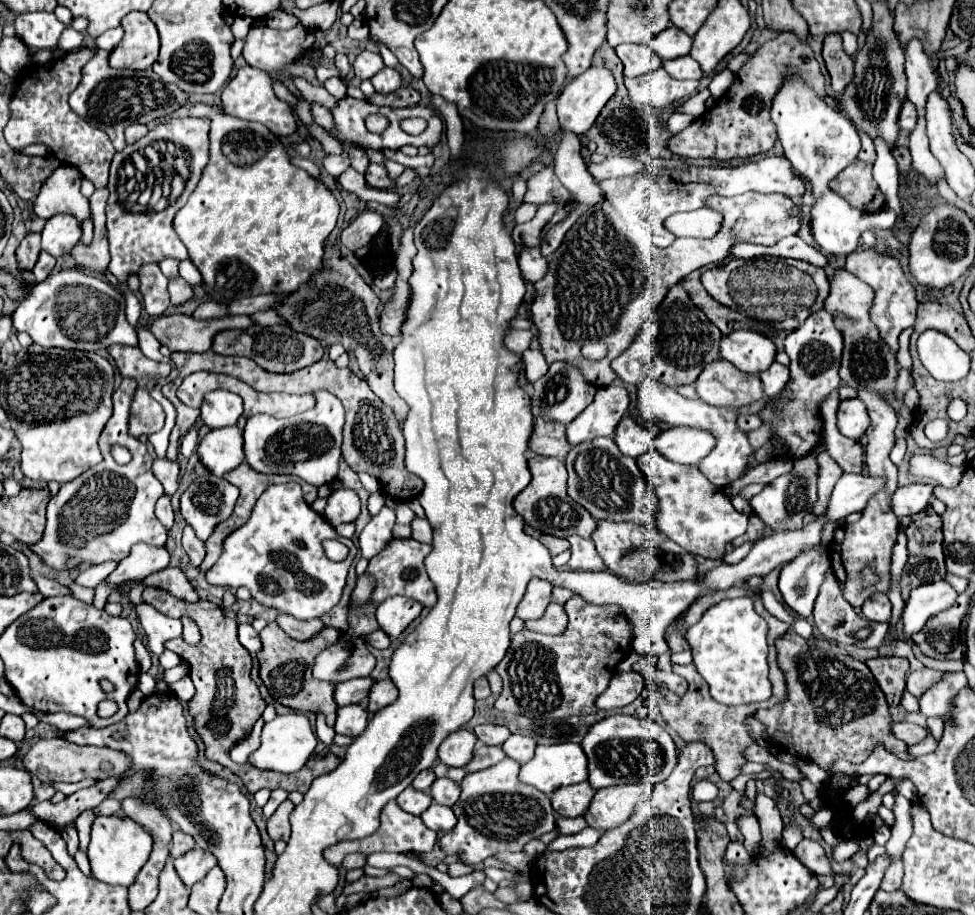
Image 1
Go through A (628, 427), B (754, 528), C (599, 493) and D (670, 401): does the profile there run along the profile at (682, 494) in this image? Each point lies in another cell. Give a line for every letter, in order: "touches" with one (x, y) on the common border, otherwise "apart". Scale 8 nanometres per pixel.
A: touches (644, 452)
B: touches (744, 532)
C: touches (657, 505)
D: touches (708, 478)

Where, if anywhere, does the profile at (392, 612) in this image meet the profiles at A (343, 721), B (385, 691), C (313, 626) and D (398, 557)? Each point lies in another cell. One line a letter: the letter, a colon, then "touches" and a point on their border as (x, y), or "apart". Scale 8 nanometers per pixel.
A: apart
B: apart
C: apart
D: touches (404, 597)

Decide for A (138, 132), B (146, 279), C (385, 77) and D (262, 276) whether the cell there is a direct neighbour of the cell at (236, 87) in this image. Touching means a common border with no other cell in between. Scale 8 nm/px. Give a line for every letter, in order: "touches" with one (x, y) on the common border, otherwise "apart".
A: apart
B: apart
C: apart
D: touches (254, 121)

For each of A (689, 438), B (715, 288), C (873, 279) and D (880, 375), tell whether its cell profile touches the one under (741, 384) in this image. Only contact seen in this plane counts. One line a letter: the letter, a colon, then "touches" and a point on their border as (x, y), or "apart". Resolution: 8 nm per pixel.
A: apart
B: apart
C: apart
D: apart

